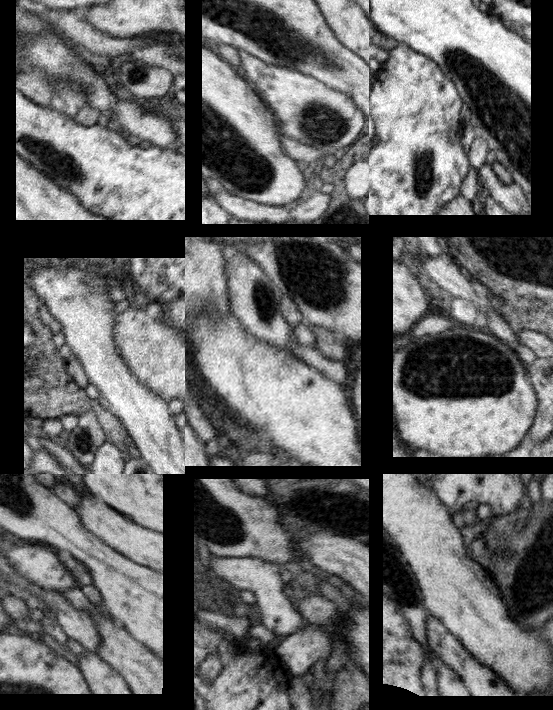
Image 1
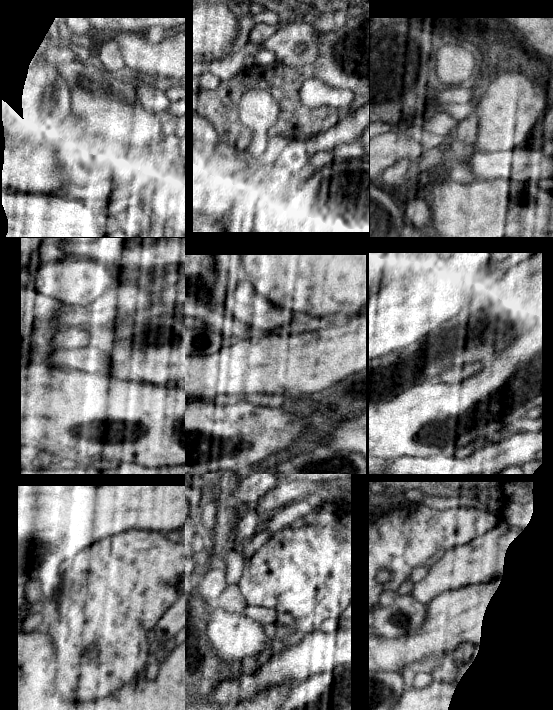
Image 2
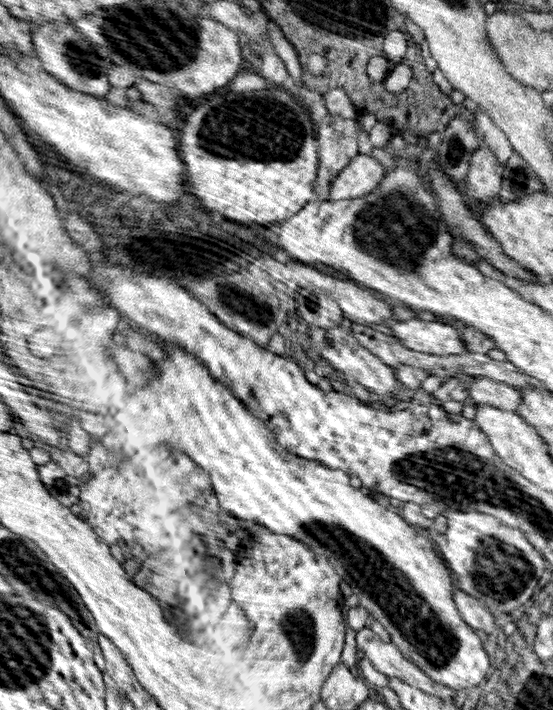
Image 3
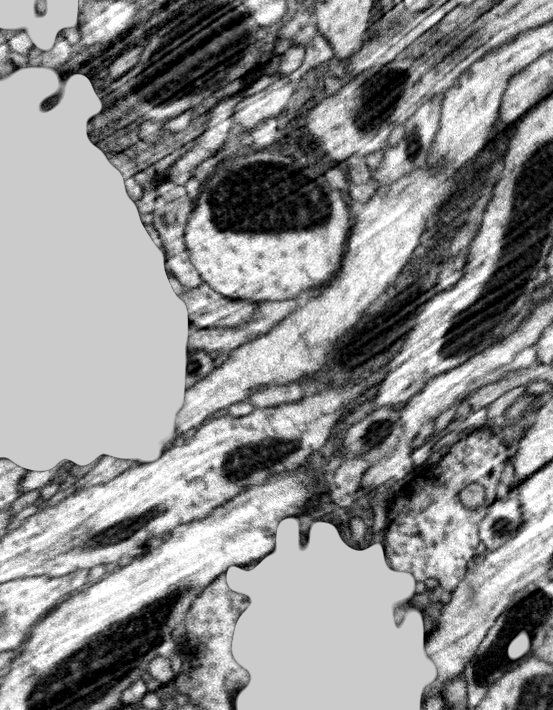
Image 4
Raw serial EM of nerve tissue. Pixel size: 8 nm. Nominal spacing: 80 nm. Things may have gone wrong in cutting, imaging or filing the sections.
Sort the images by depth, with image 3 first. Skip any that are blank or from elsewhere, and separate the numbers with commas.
3, 1, 4, 2

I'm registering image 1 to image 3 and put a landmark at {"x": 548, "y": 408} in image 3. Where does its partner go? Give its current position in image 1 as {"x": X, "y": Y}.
{"x": 136, "y": 658}

